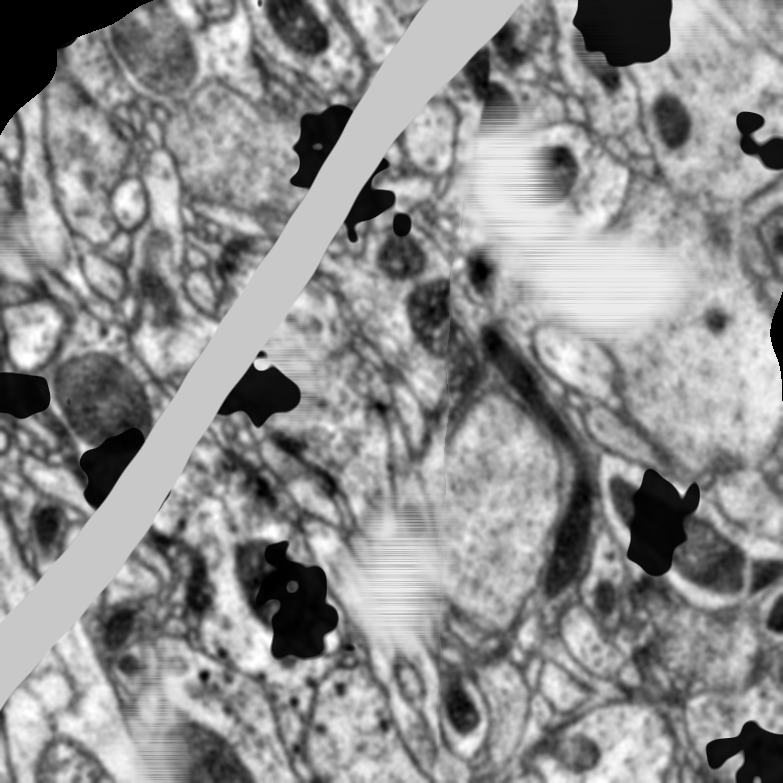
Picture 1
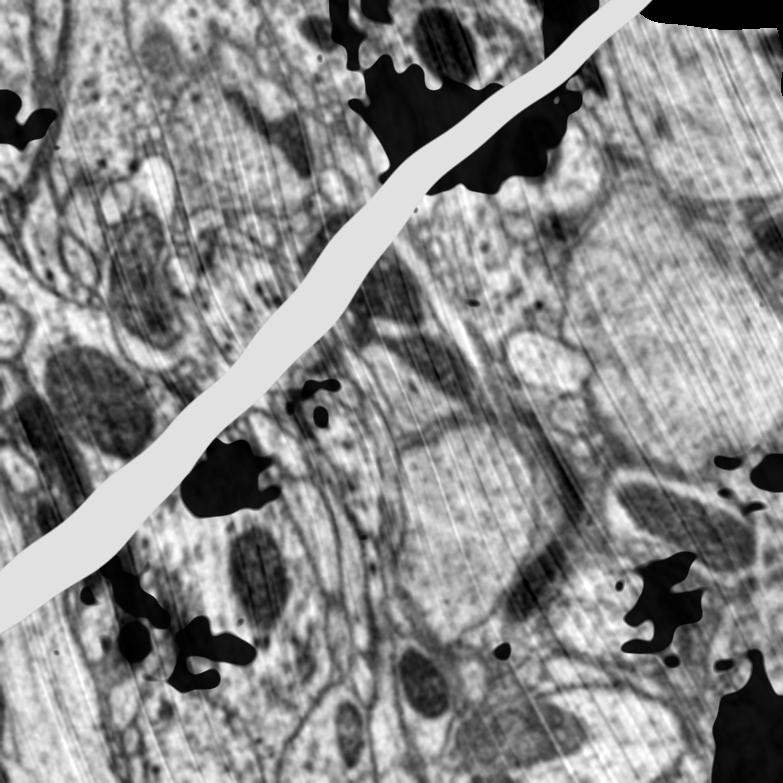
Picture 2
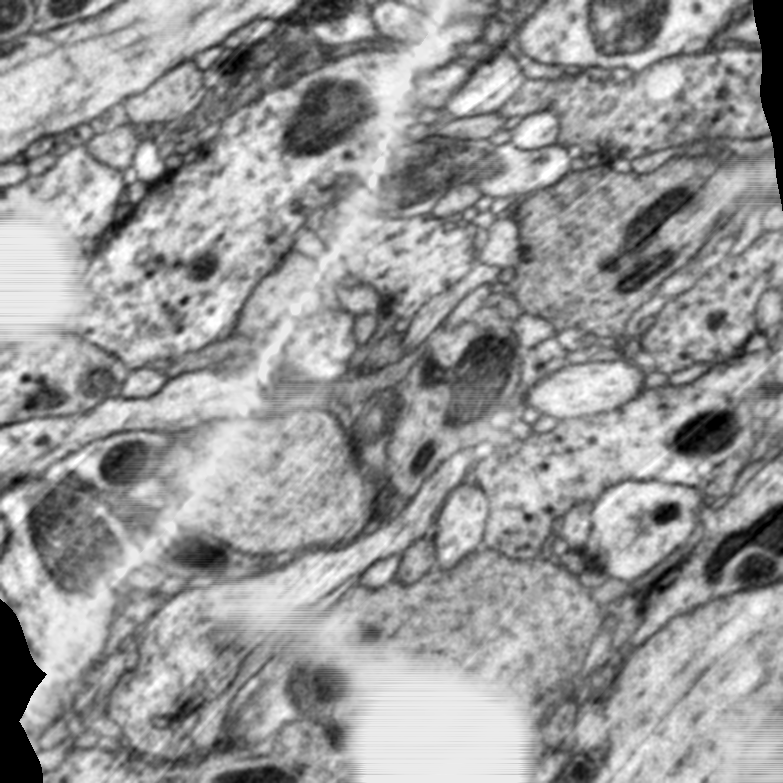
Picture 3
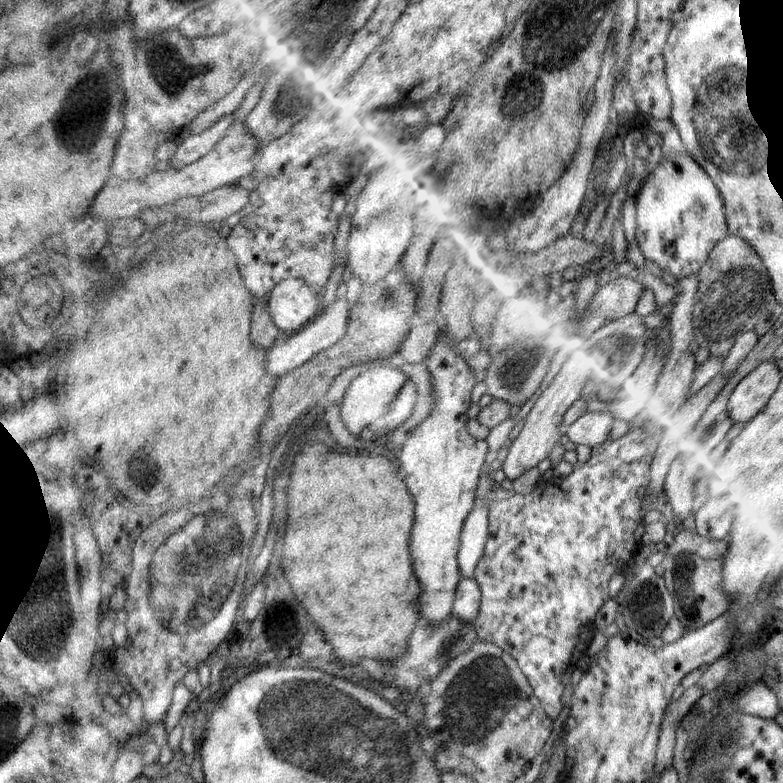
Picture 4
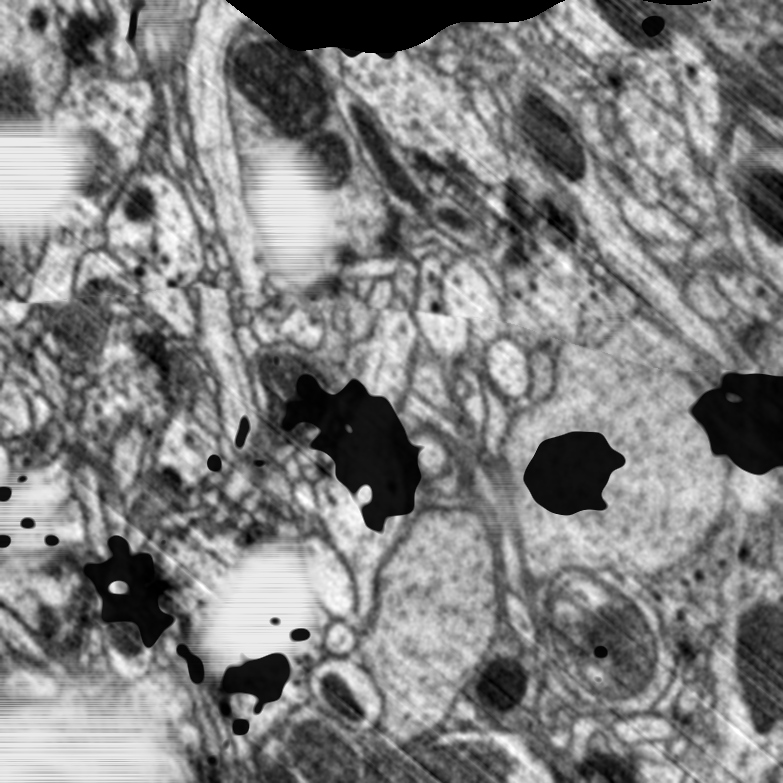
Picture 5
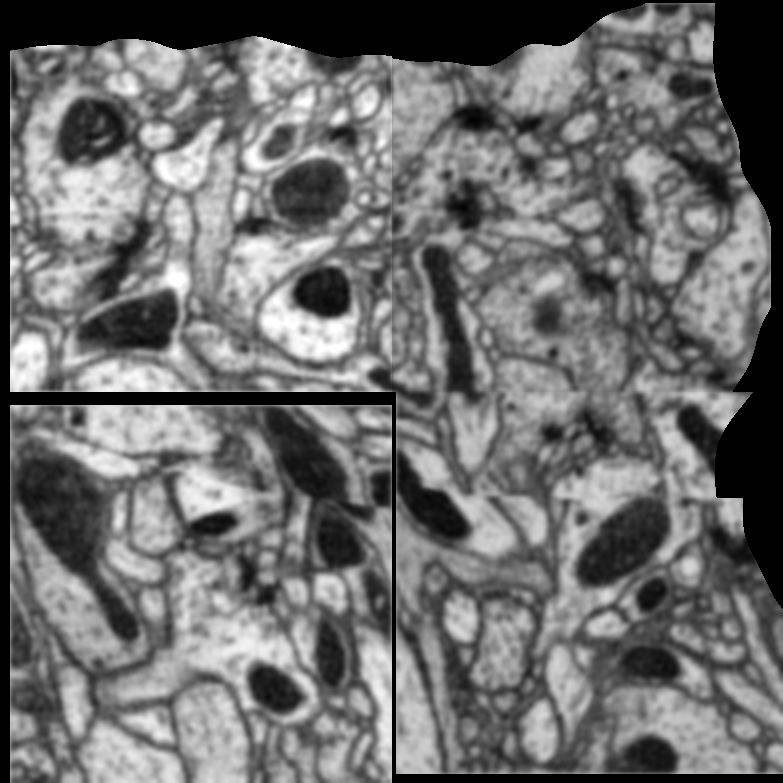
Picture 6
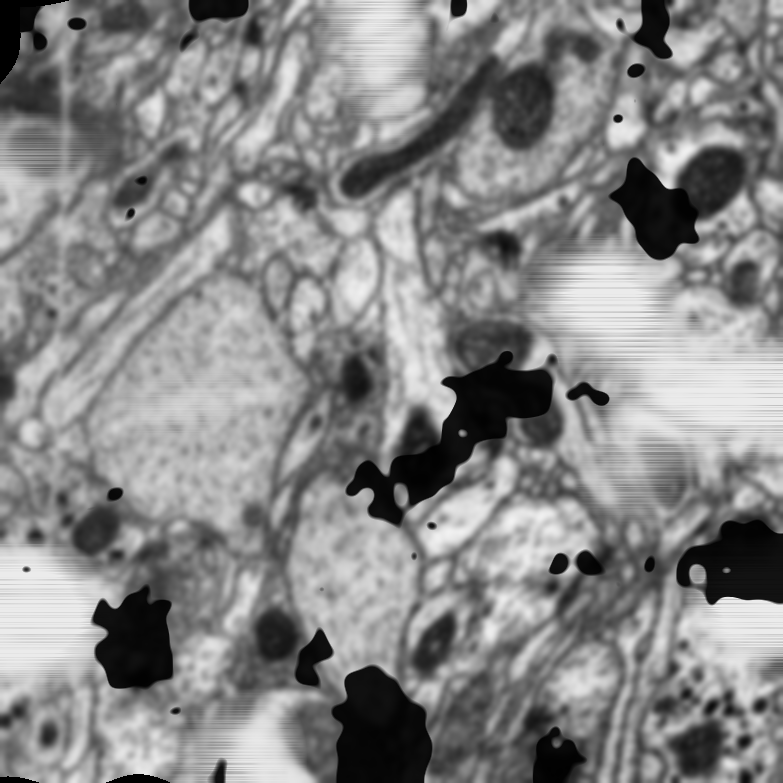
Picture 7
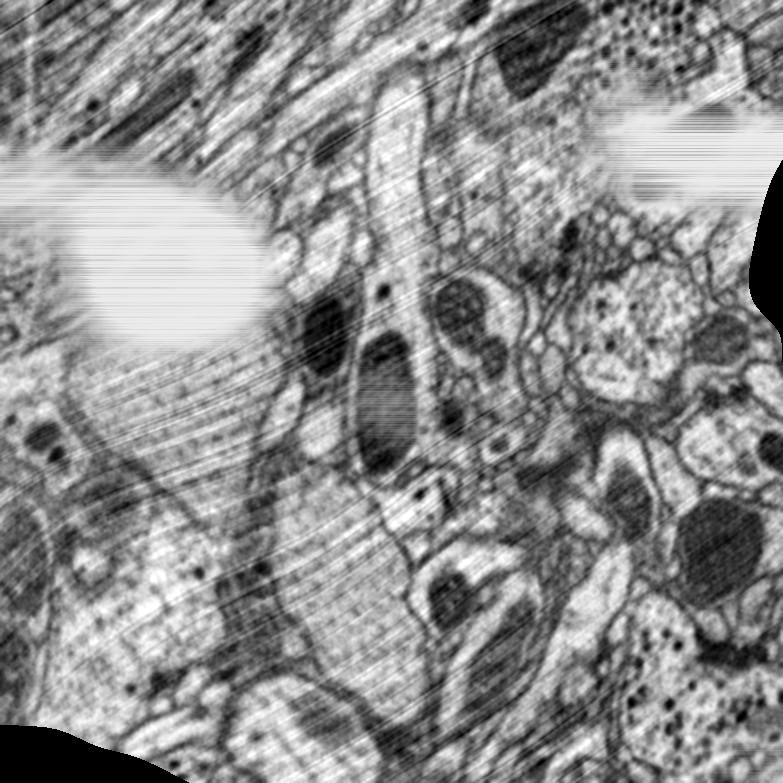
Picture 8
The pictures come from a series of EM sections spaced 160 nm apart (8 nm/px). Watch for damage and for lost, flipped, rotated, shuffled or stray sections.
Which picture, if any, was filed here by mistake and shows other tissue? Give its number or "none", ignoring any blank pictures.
6

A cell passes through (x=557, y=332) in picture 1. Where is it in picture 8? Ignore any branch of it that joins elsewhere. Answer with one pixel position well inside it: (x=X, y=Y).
(x=283, y=255)

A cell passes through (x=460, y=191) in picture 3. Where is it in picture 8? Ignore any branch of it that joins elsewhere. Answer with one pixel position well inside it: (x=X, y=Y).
(x=625, y=231)

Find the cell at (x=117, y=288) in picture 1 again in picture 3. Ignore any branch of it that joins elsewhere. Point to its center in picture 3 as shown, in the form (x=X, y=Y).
(x=493, y=80)

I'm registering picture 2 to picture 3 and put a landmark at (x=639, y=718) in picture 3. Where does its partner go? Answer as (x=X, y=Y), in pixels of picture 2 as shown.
(x=734, y=177)

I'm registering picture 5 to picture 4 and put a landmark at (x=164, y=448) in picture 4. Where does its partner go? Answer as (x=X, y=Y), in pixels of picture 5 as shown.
(x=638, y=518)

